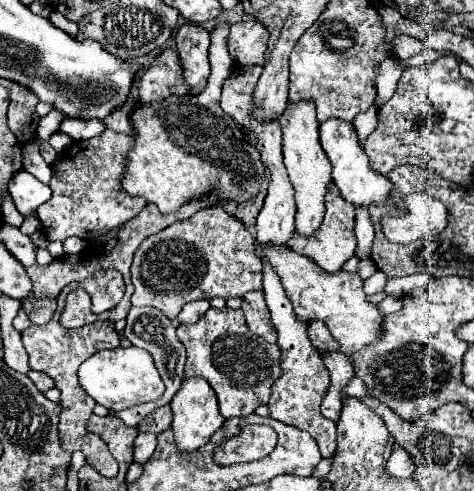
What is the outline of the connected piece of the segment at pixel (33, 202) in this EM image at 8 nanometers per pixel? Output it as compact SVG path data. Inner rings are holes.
M24 169L20 170L9 181L9 194L11 194L15 207L22 216L29 216L36 212L43 202L47 202L51 198L49 186L45 186L43 182Z

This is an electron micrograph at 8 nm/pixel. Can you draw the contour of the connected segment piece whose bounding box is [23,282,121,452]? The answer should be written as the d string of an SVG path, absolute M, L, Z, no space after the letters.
M73 282L62 289L57 297L57 311L53 320L49 324L43 326L29 326L23 332L23 344L29 352L29 366L31 370L39 370L49 374L55 380L55 386L61 390L61 420L59 420L59 438L65 450L75 452L81 450L85 438L87 438L87 422L93 416L93 408L95 408L95 400L91 400L91 396L81 388L79 380L77 380L77 368L81 366L83 360L87 360L89 356L93 356L99 350L105 348L117 348L119 346L119 332L115 330L115 322L93 322L81 328L65 328L59 323L59 315L65 305L67 295L78 288L80 283Z

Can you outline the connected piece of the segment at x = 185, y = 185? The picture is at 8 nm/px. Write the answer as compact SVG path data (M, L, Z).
M219 22L217 28L211 30L211 48L209 48L211 76L201 94L169 96L163 102L153 102L151 106L135 108L131 114L133 126L137 130L137 140L135 140L135 148L127 156L127 172L123 178L123 188L131 196L143 196L147 202L157 204L157 208L163 214L177 212L181 204L187 204L189 200L199 200L201 196L209 196L209 192L213 190L219 190L217 194L219 204L231 200L237 204L247 204L261 192L261 186L267 180L269 172L261 164L261 152L243 132L243 128L237 126L237 122L231 116L225 116L225 112L221 112L219 106L221 86L229 78L229 74L233 74L233 58L229 56L229 48L227 48L229 28L231 28L229 22Z

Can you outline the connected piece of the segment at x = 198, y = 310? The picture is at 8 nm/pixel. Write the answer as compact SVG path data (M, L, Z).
M195 300L195 302L189 302L183 306L183 312L177 316L177 322L179 324L195 324L209 308L209 302L207 300Z

